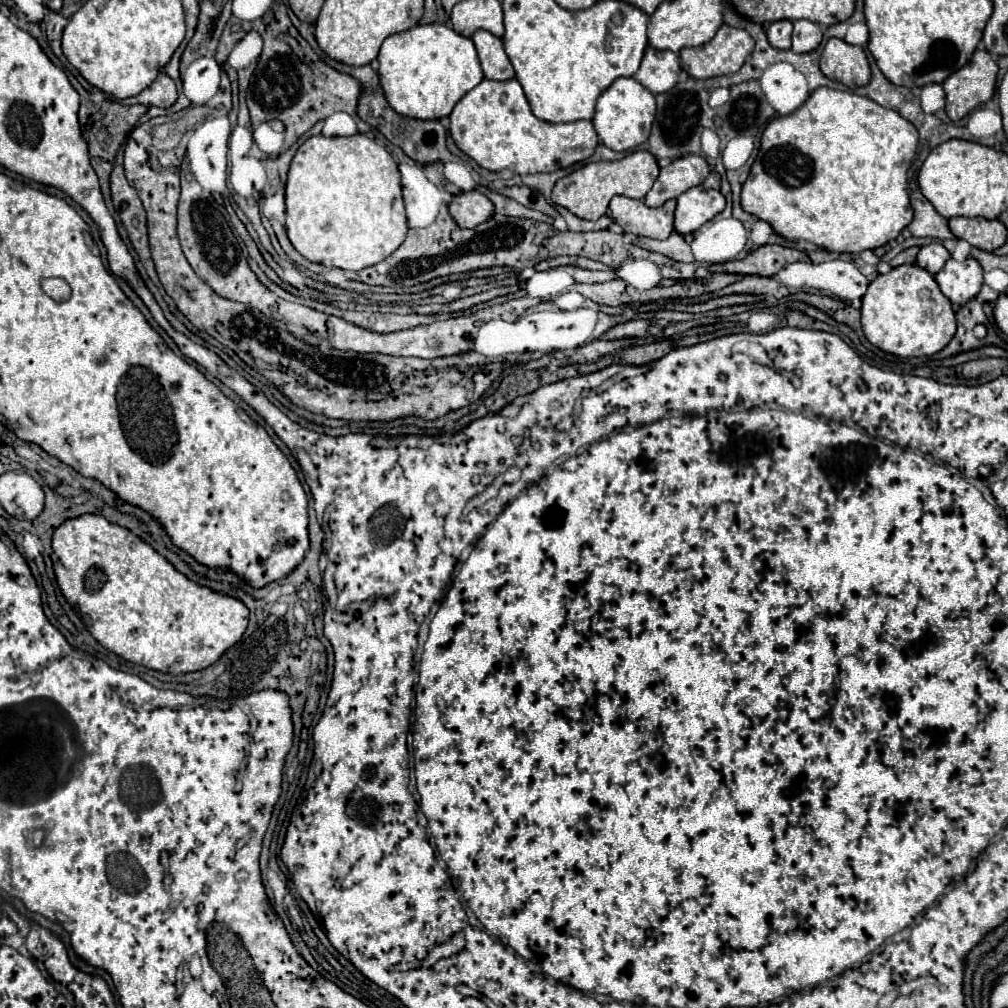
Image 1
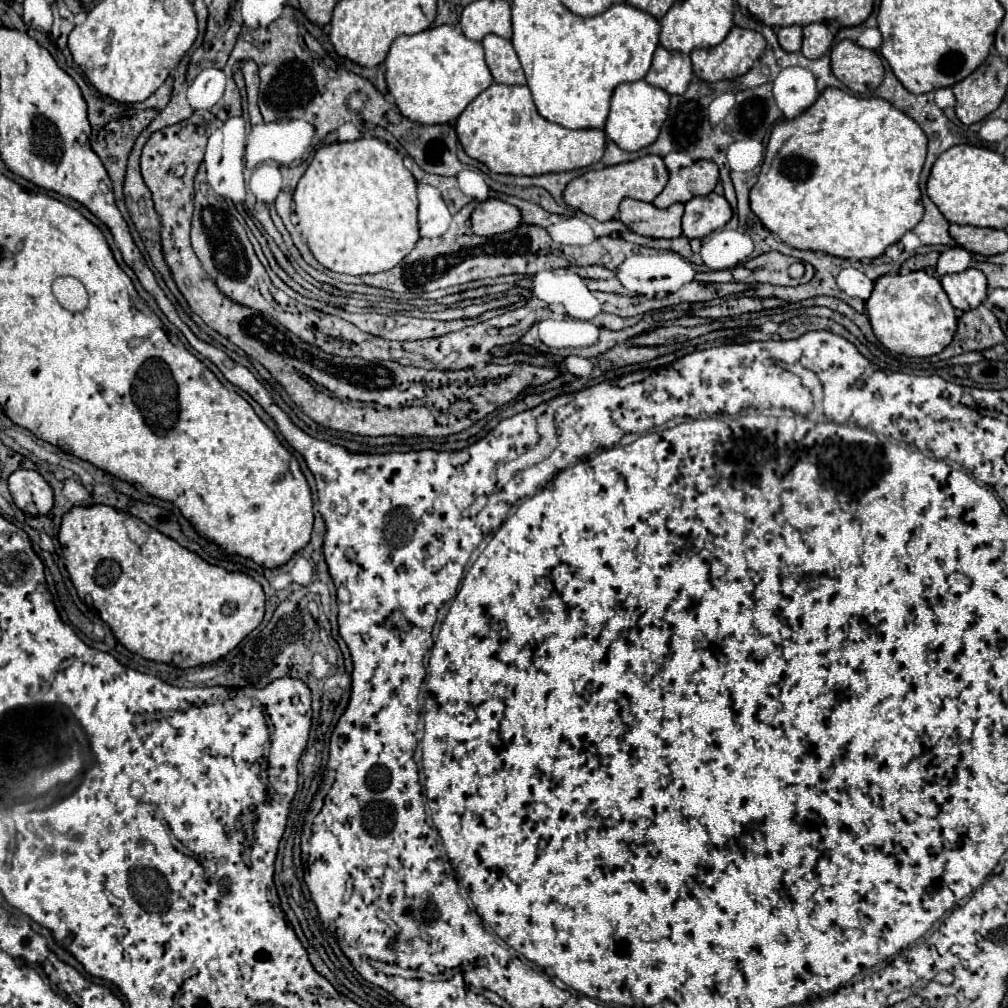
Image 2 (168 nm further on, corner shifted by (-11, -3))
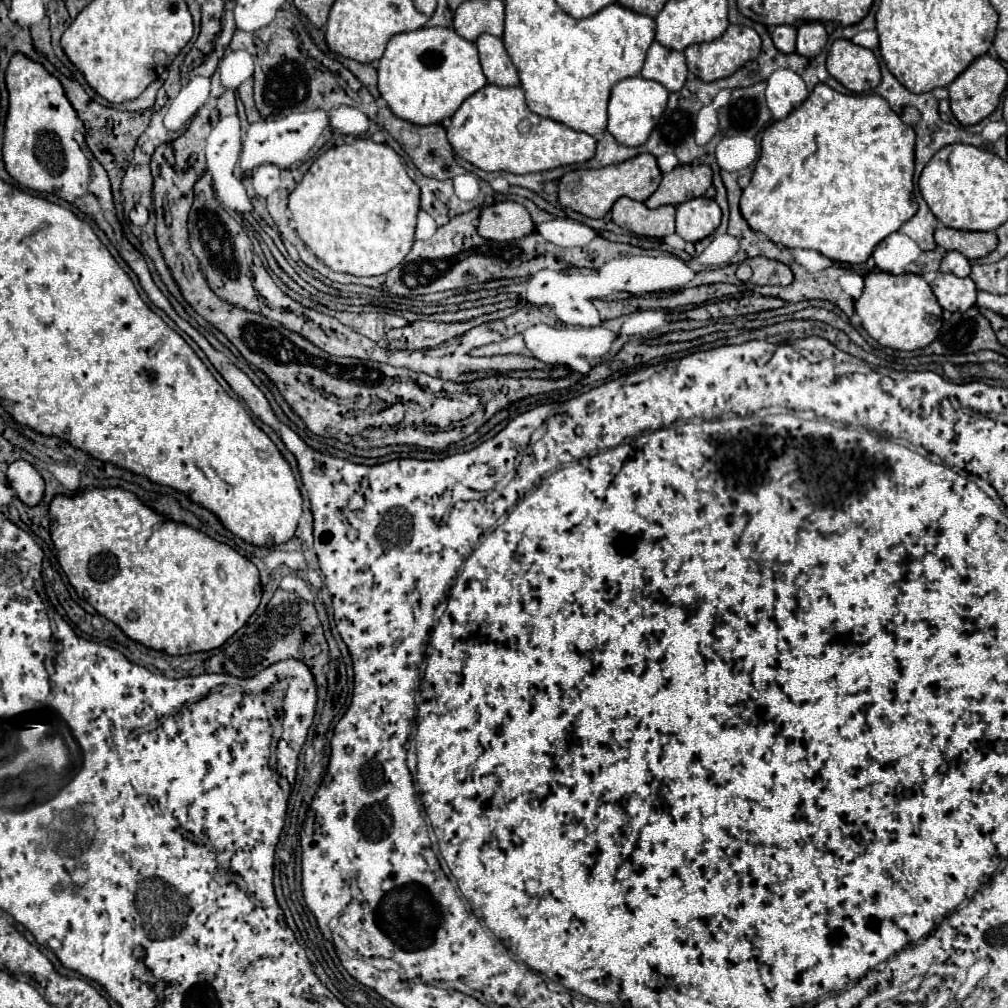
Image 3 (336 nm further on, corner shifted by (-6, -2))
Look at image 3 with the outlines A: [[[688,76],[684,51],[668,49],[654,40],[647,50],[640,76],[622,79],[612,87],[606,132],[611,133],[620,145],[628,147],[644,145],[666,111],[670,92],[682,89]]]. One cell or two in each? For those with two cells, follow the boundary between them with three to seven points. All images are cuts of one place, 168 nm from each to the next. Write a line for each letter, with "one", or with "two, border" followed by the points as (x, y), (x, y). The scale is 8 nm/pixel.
A: two, border (639, 76), (656, 80), (669, 92)

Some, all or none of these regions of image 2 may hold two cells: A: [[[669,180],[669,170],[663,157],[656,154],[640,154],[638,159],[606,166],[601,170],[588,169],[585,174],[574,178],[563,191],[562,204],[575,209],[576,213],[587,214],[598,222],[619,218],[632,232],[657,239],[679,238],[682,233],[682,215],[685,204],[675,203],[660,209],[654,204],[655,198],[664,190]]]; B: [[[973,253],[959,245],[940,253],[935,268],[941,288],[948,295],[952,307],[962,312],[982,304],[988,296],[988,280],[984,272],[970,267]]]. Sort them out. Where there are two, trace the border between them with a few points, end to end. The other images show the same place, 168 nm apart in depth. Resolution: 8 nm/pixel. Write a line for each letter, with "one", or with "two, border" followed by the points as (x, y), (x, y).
A: two, border (650, 203), (626, 197), (618, 205), (617, 216)
B: two, border (969, 267), (961, 271), (946, 273), (939, 277)

